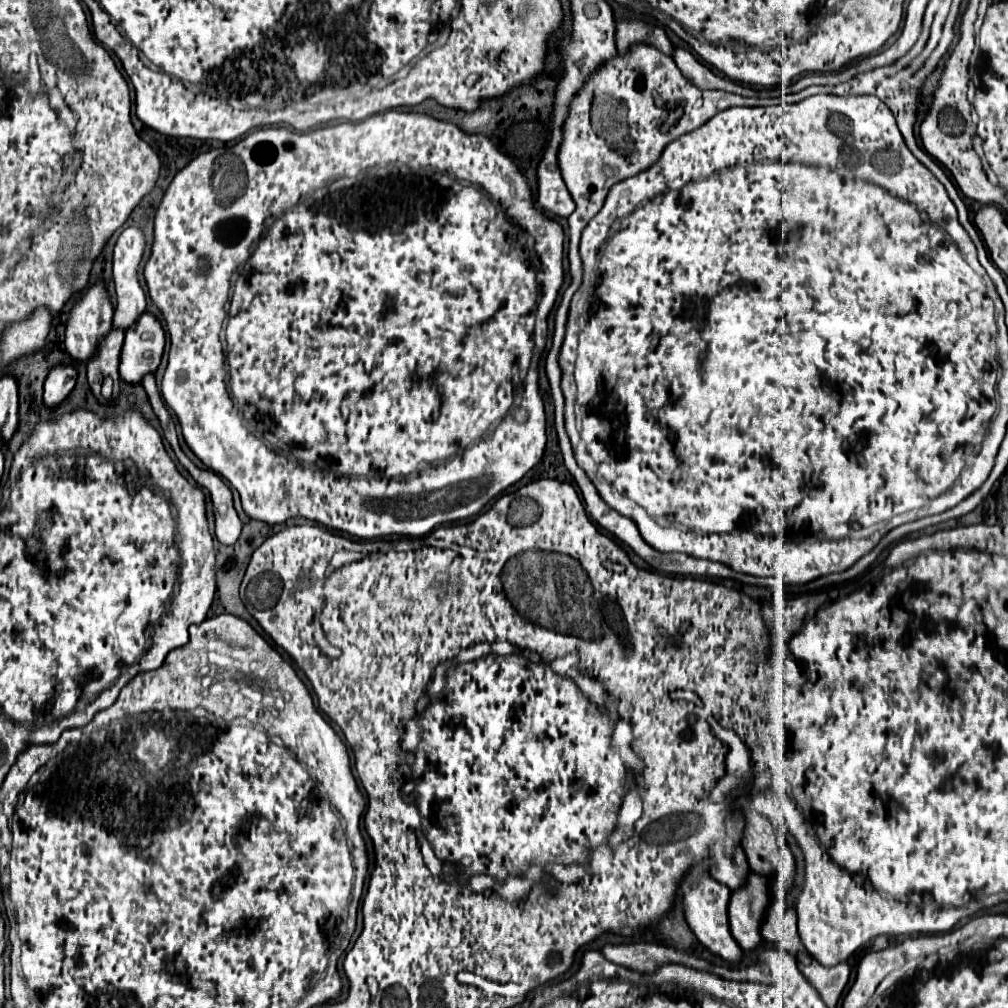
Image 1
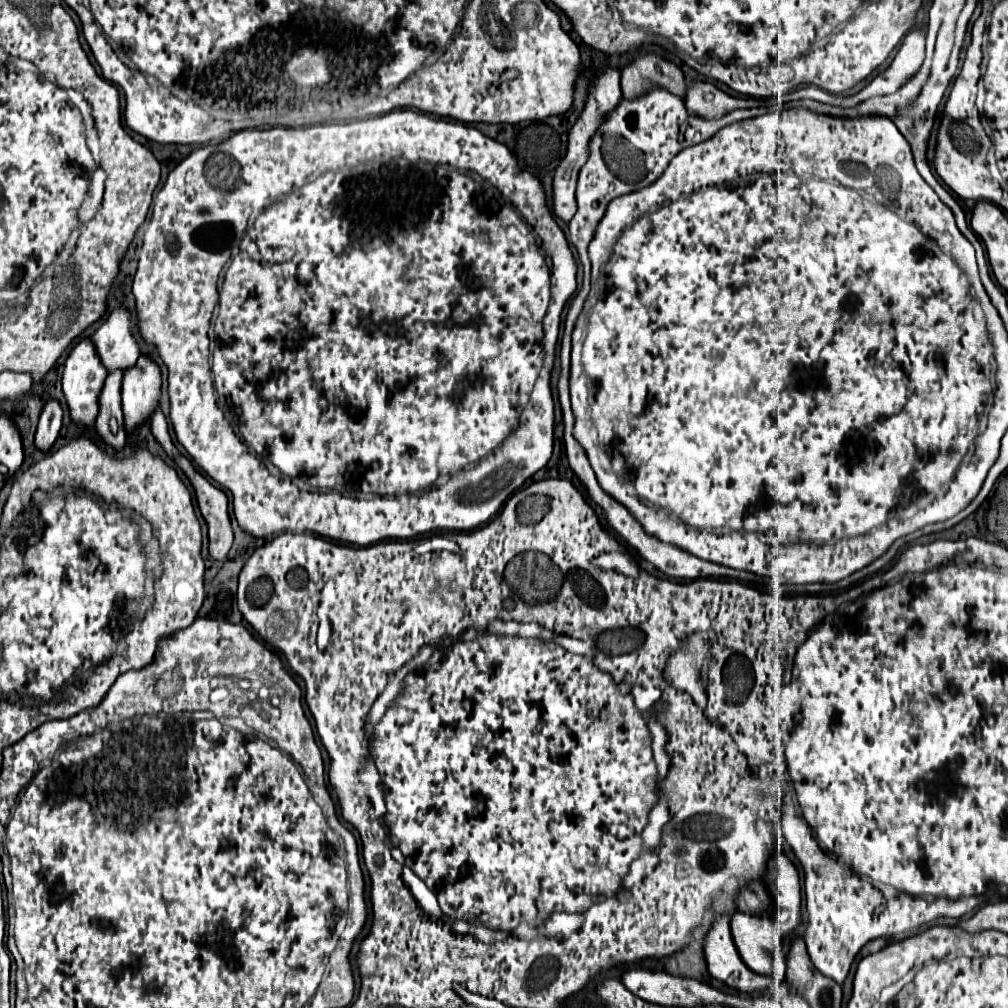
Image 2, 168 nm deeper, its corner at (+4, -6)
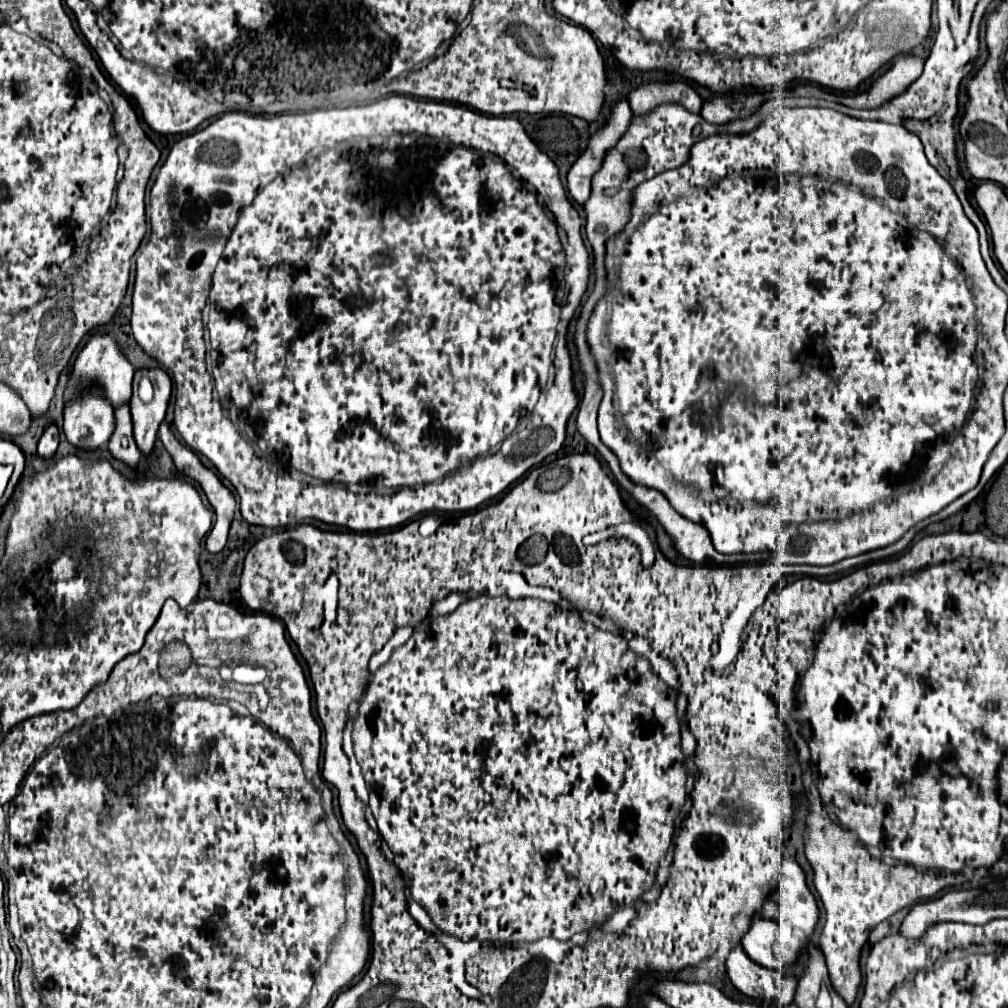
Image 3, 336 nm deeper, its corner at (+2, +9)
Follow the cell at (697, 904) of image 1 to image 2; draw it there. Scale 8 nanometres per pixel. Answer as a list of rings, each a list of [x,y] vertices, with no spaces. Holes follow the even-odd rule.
[[[727,916],[717,918],[715,926],[709,930],[705,938],[705,958],[713,978],[743,994],[761,992],[775,984],[773,978],[755,974],[745,966],[733,944]]]

